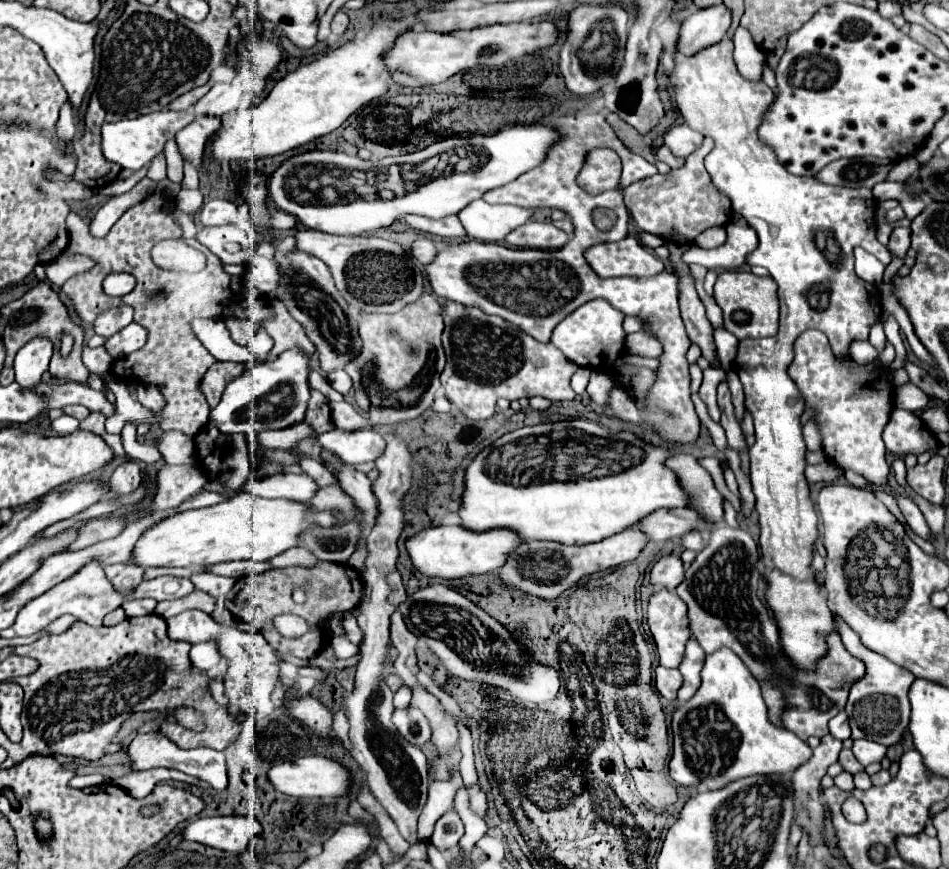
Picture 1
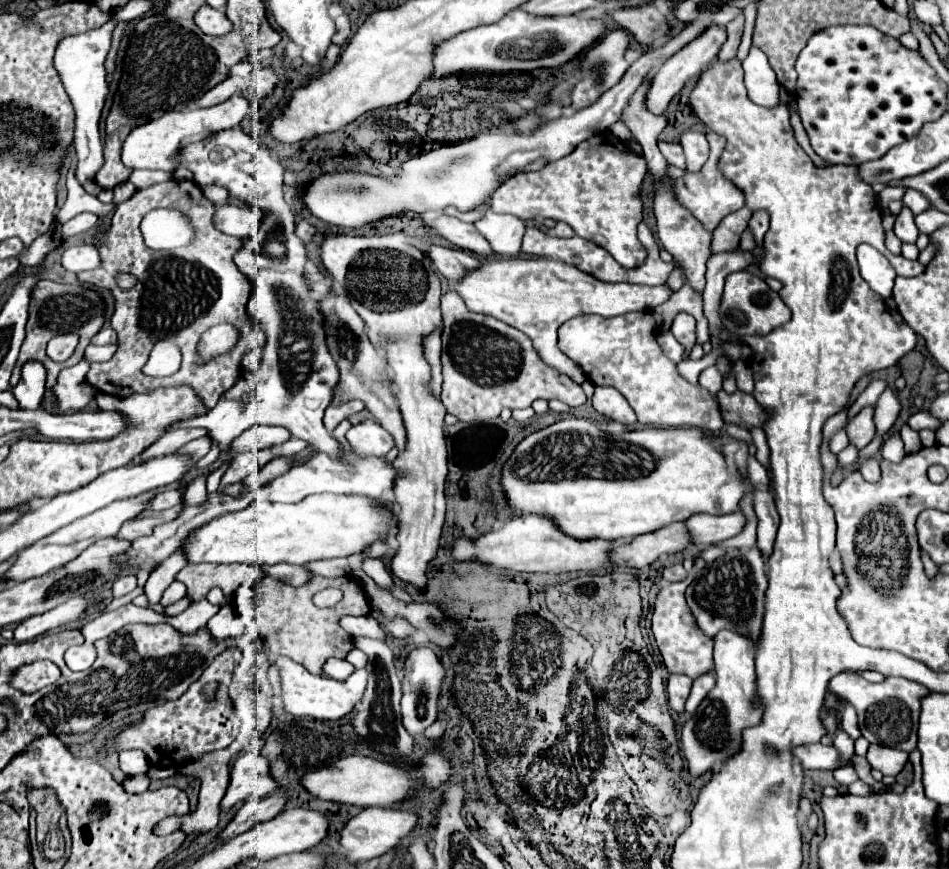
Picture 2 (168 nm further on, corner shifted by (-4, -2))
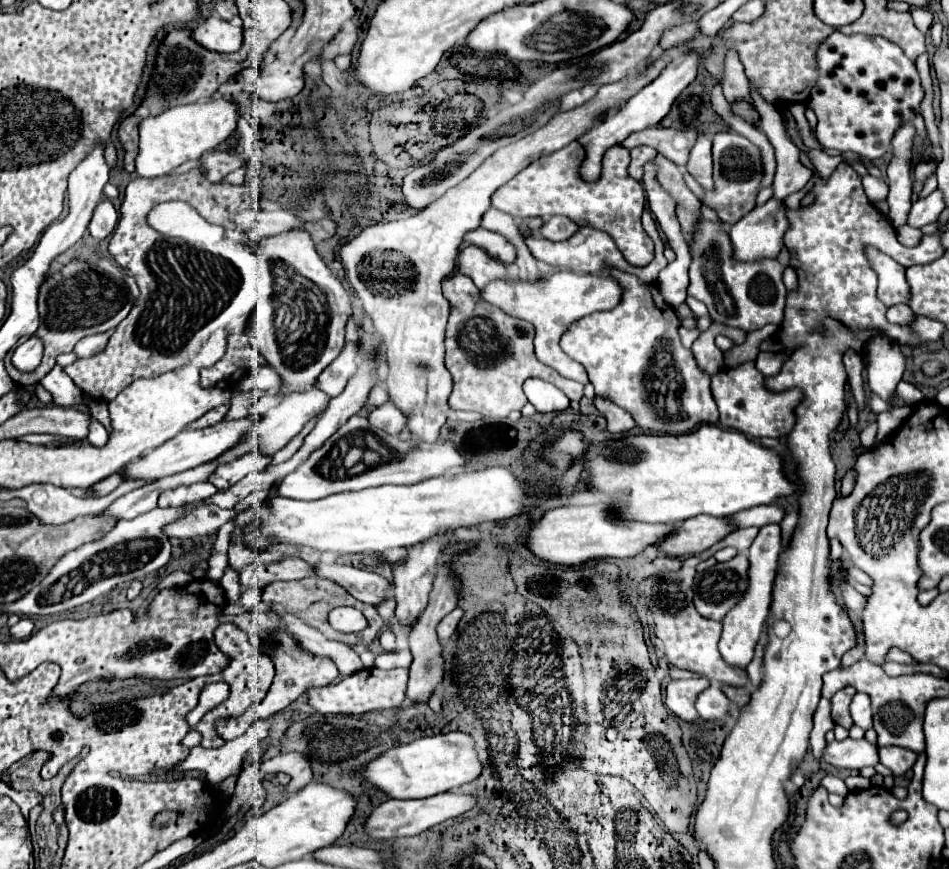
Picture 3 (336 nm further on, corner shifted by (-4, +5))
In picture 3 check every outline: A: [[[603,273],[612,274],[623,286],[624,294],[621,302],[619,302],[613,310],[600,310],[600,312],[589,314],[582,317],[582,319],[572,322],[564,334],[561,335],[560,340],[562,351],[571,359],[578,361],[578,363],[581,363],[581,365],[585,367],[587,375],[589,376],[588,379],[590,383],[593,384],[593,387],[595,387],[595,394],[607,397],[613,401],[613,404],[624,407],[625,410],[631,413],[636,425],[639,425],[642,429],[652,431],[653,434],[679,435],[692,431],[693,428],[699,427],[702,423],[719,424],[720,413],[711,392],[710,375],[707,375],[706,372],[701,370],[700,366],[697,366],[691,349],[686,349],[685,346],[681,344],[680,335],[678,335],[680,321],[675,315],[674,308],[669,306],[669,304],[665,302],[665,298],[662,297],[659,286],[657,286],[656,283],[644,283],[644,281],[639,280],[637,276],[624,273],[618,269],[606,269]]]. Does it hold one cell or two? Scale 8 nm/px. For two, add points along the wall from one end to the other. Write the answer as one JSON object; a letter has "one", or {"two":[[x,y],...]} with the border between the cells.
{"A":"one"}

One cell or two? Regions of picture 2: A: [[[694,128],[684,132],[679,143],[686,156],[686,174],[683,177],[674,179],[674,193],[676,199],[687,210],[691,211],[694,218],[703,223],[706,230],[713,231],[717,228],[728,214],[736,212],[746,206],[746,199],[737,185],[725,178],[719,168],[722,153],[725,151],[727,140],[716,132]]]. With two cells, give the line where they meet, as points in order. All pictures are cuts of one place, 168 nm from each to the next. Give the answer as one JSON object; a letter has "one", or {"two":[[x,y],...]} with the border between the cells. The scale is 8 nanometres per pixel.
{"A":{"two":[[705,130],[705,137],[709,144],[709,153],[706,161],[698,171],[687,172]]}}

